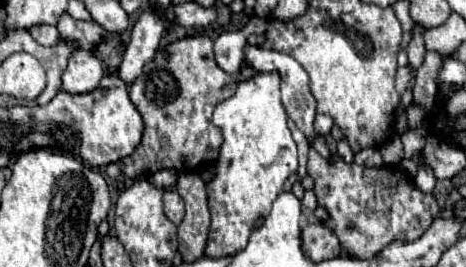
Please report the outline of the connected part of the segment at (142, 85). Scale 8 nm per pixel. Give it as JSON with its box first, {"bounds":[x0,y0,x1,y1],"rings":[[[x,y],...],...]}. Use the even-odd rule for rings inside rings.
{"bounds":[118,35,238,177],"rings":[[[206,35],[184,37],[158,49],[154,59],[144,65],[142,75],[128,89],[144,119],[144,135],[136,151],[118,161],[124,175],[136,177],[150,169],[196,173],[204,165],[214,165],[224,139],[212,123],[212,113],[220,101],[234,95],[238,81],[216,65],[212,45]]]}

